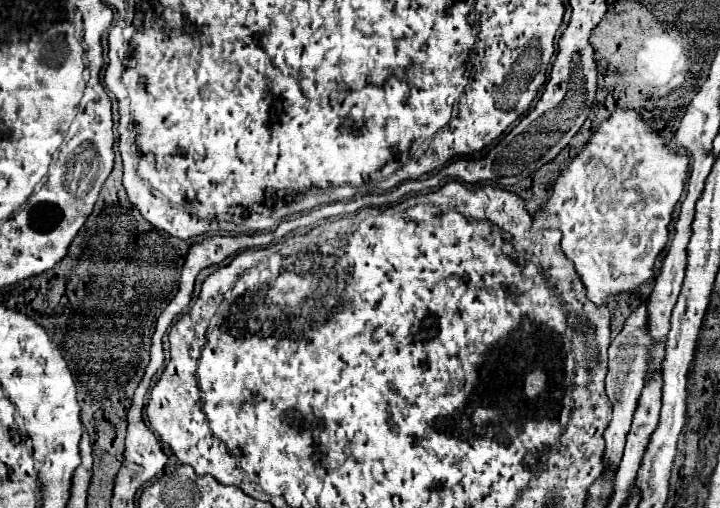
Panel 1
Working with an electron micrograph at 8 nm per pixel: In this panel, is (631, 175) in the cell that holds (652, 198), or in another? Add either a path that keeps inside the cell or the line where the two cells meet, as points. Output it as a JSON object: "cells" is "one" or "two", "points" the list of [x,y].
{"cells":"one","points":[[644,185]]}

